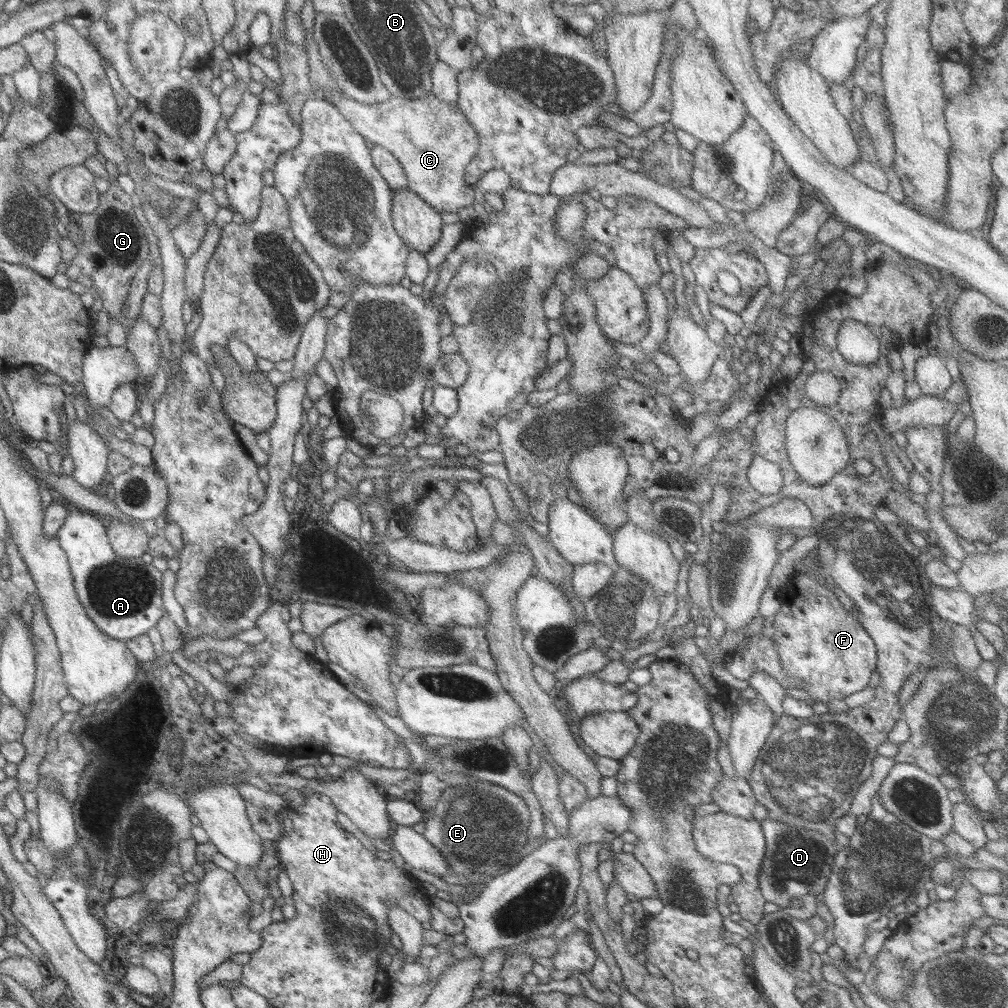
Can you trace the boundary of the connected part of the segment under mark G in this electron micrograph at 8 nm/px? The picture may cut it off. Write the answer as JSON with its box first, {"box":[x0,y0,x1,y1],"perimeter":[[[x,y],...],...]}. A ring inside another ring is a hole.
{"box":[65,178,152,321],"perimeter":[[[113,178],[108,179],[105,193],[98,196],[97,207],[90,214],[78,214],[79,244],[73,260],[66,266],[65,276],[69,281],[81,281],[92,286],[101,298],[96,305],[101,306],[110,318],[121,321],[131,278],[152,258],[152,254],[148,250],[150,239],[134,216],[133,197],[125,194]]]}

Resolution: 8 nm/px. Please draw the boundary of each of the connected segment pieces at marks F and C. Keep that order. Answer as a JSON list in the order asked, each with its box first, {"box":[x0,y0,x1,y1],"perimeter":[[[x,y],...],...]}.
[{"box":[770,571,876,703],"perimeter":[[[793,571],[789,582],[782,585],[783,594],[787,600],[781,600],[780,609],[773,615],[773,634],[770,636],[777,652],[777,660],[781,666],[782,674],[787,678],[801,682],[799,690],[807,694],[807,702],[824,703],[828,701],[843,701],[845,696],[853,695],[866,688],[869,677],[876,666],[876,650],[874,642],[863,630],[863,627],[839,603],[833,591],[821,585],[809,571]]]},{"box":[323,92,477,214],"perimeter":[[[327,92],[323,98],[339,111],[343,119],[349,121],[353,129],[367,142],[385,148],[399,161],[406,178],[405,189],[421,197],[432,210],[439,214],[453,213],[459,208],[472,205],[473,187],[463,180],[463,168],[477,150],[477,135],[456,104],[445,103],[433,96],[431,92],[425,97],[413,100],[390,95],[387,100],[371,105],[345,98],[340,92]]]}]

